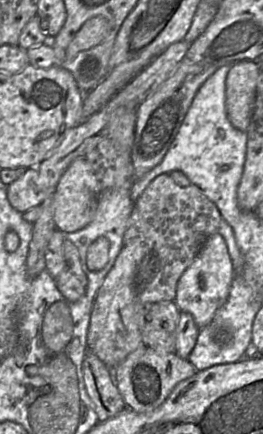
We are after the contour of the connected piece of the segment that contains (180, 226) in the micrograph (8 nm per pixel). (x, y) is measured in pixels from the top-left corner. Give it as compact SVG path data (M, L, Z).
M162 174L156 177L141 193L141 195L133 201L133 210L131 212L124 237L123 246L115 259L115 262L106 275L103 284L97 291L94 305L90 317L90 325L87 335L87 348L93 352L101 361L109 368L117 368L130 354L145 346L142 338L142 332L138 321L138 307L146 303L157 303L162 301L174 301L176 297L177 283L183 272L192 264L200 249L204 245L207 238L218 233L220 223L224 221L217 206L201 191L201 189L193 184L188 186L178 185L169 174Z

